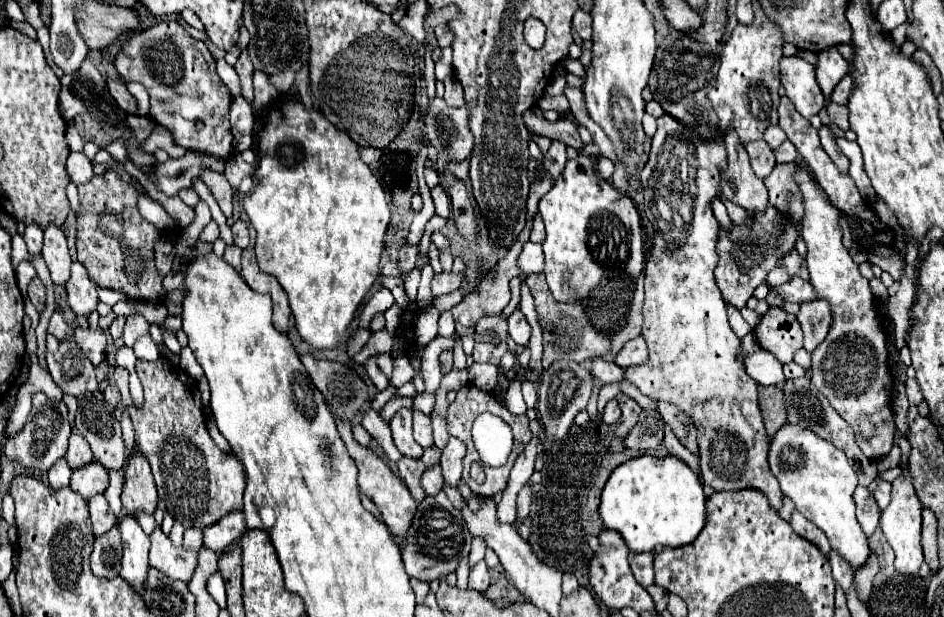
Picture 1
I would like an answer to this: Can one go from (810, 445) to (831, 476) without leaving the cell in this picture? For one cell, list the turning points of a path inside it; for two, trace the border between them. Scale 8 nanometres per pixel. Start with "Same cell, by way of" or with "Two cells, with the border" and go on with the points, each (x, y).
Same cell, by way of (812, 465)

